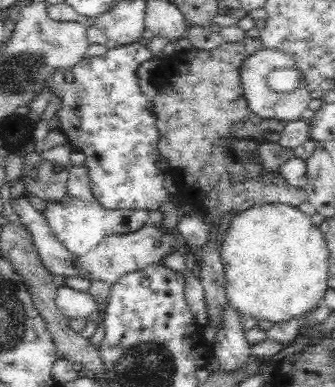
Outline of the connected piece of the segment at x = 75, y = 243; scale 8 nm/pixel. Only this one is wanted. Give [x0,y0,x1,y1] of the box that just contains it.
[43,165,150,257]

